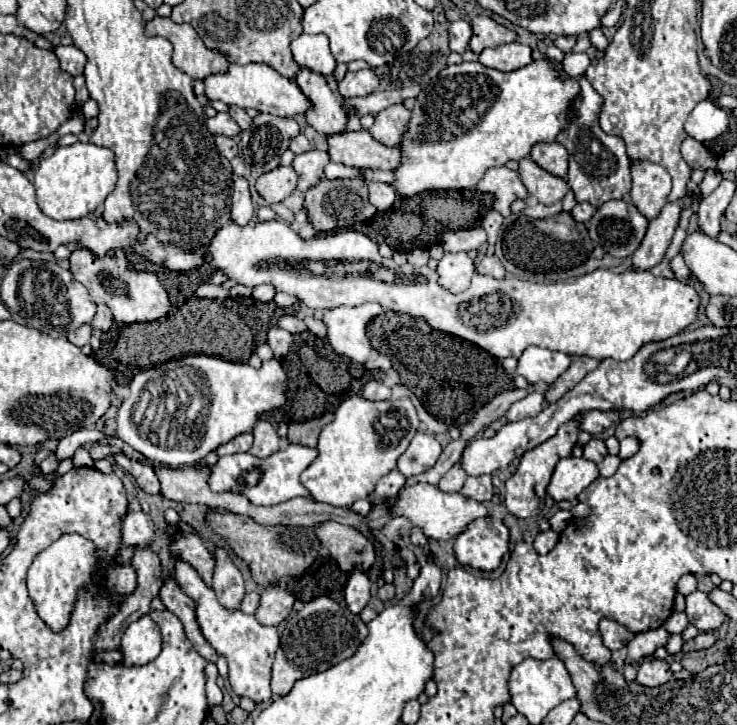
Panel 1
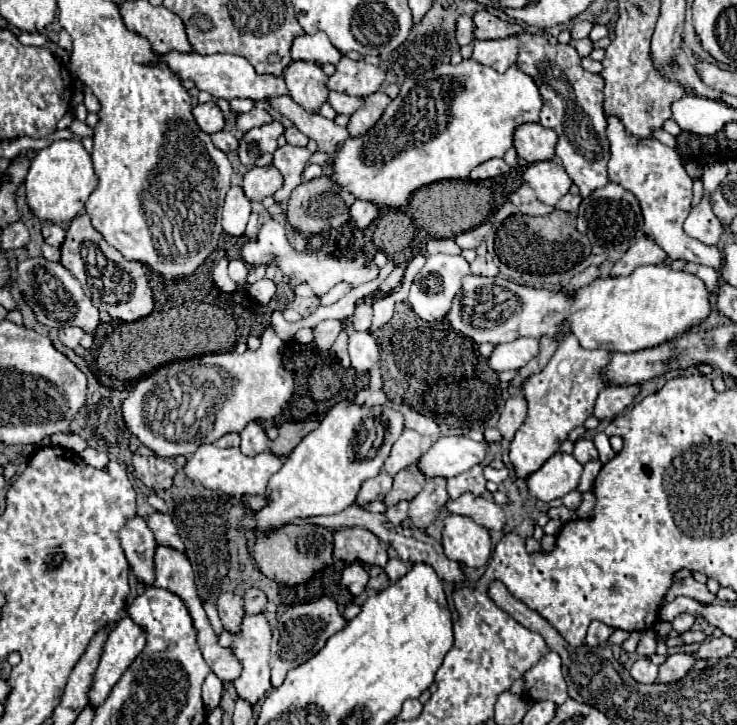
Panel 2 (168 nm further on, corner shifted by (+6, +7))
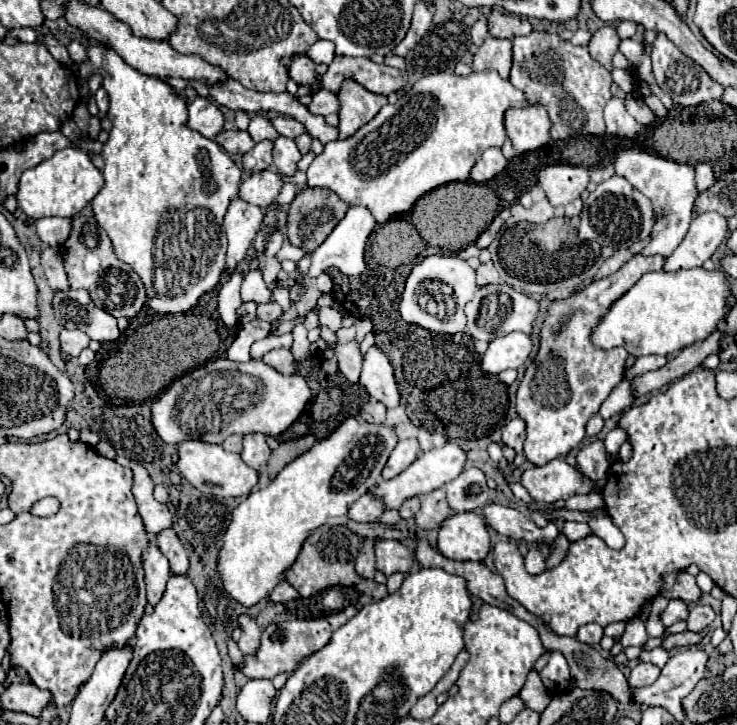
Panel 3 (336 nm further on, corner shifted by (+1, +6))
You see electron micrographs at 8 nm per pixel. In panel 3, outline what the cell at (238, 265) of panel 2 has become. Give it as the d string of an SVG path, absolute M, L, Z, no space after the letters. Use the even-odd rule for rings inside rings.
M259 268L249 270L249 274L243 278L240 295L243 302L269 302L271 300L271 290L263 284Z

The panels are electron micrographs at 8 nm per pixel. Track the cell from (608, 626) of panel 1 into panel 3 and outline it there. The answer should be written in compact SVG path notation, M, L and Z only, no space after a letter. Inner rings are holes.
M585 624L583 628L579 628L579 634L577 634L577 640L579 642L585 642L585 644L599 644L603 638L603 626L599 624Z

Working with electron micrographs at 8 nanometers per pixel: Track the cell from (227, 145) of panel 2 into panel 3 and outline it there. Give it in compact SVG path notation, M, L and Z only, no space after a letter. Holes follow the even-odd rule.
M223 130L221 134L217 134L215 142L221 148L225 148L229 154L245 154L255 146L251 136L247 132L241 132L241 130L229 130L229 132Z

